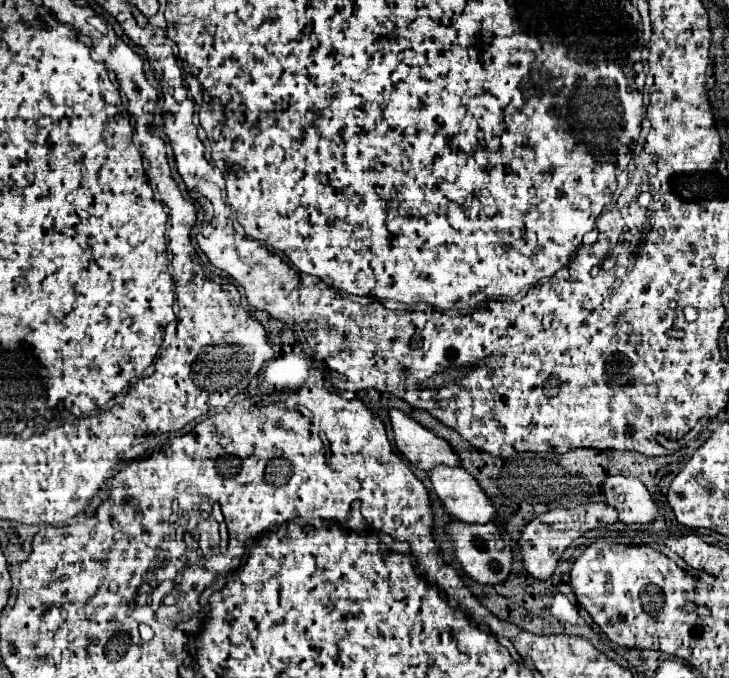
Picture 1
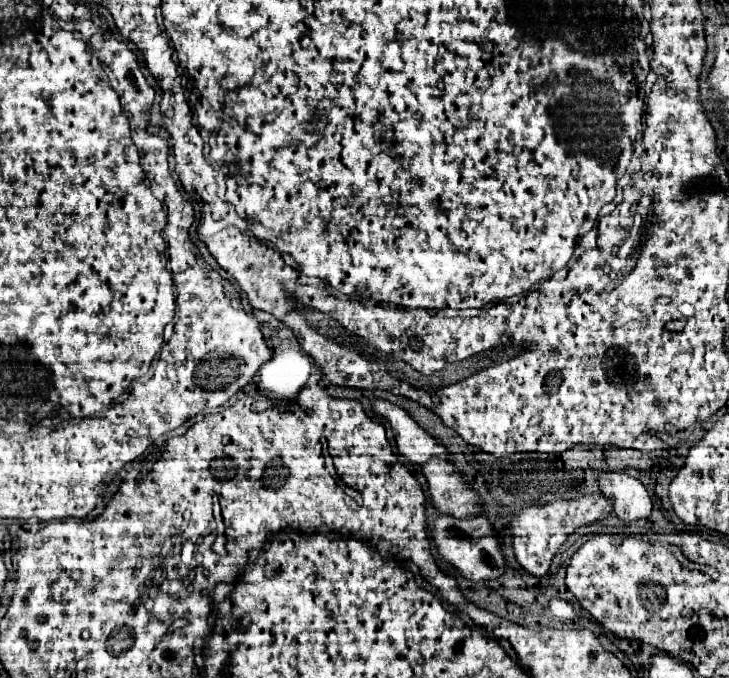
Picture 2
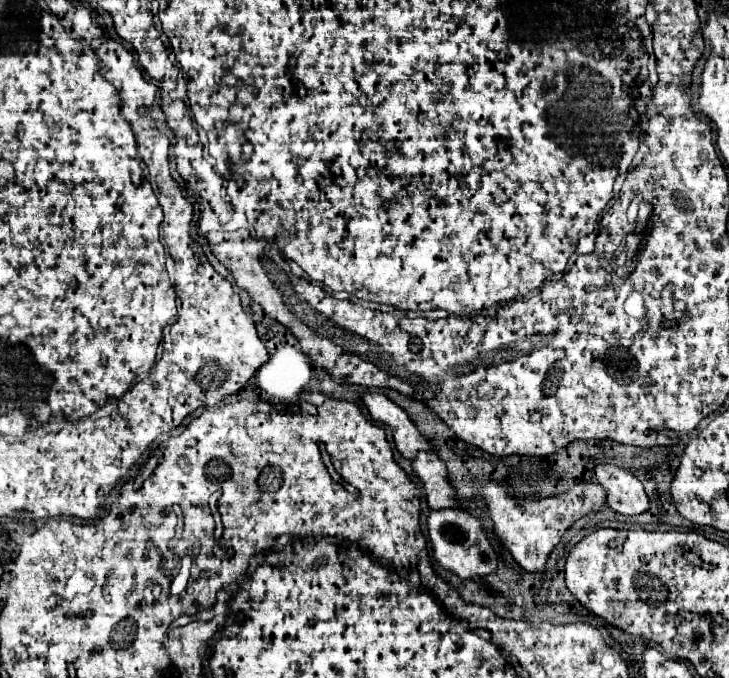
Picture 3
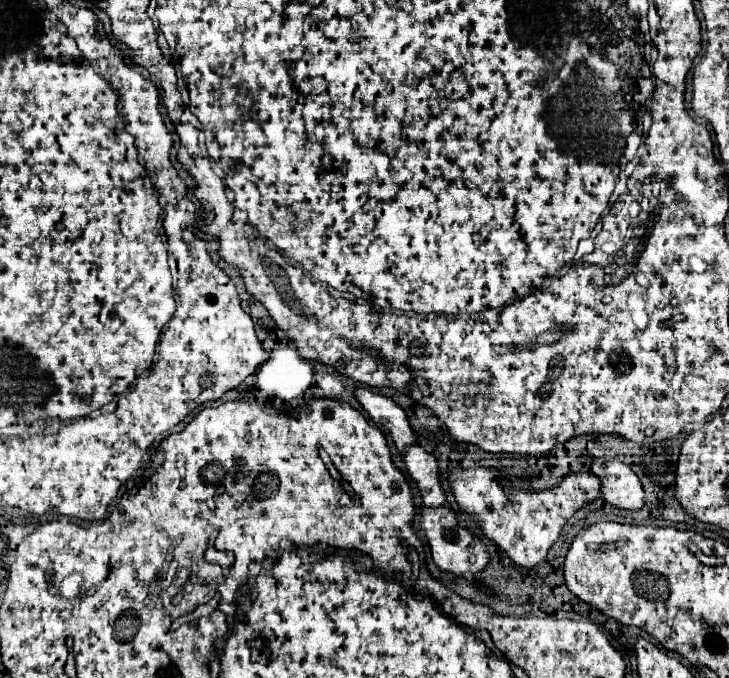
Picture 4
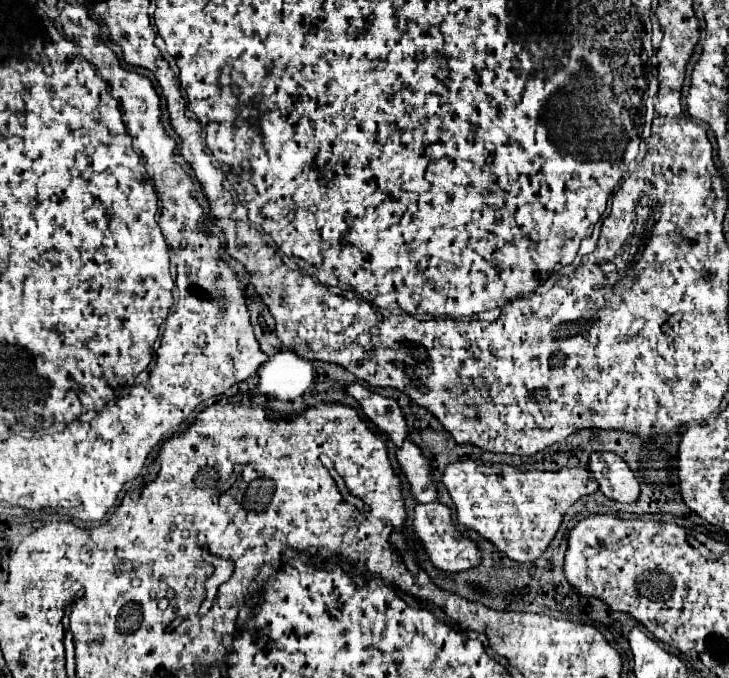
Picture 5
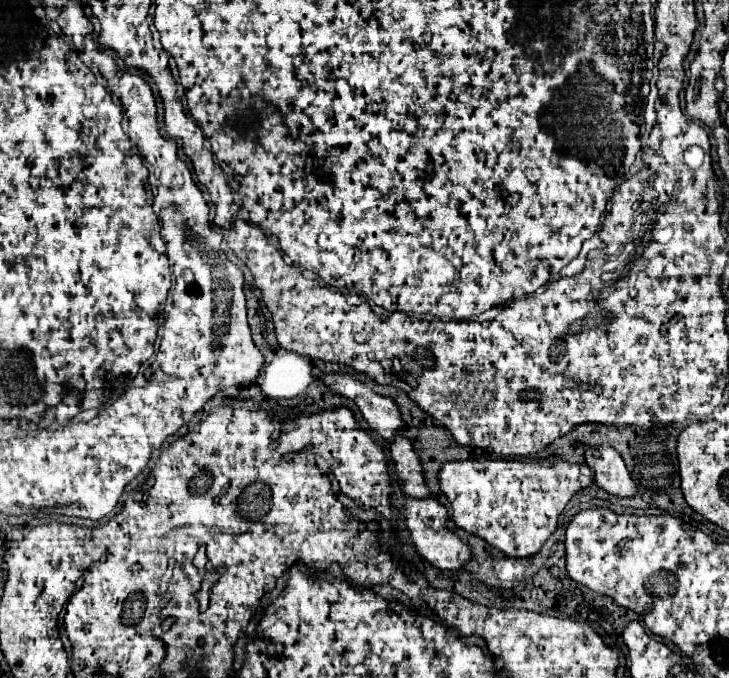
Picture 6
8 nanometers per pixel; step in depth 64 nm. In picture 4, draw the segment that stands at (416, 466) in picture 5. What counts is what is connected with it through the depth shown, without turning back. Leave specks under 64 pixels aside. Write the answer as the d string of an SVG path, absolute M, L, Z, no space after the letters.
M410 444L404 450L404 464L410 478L416 482L418 492L426 506L442 506L446 502L440 480L438 480L438 464L432 454L428 454L422 446Z

